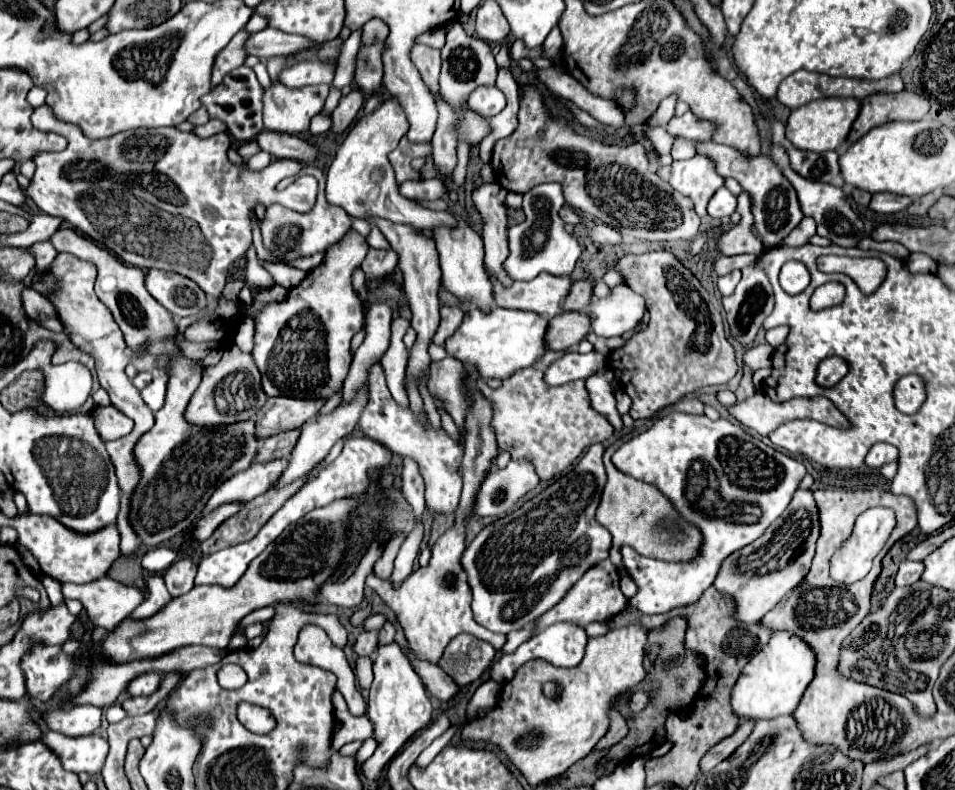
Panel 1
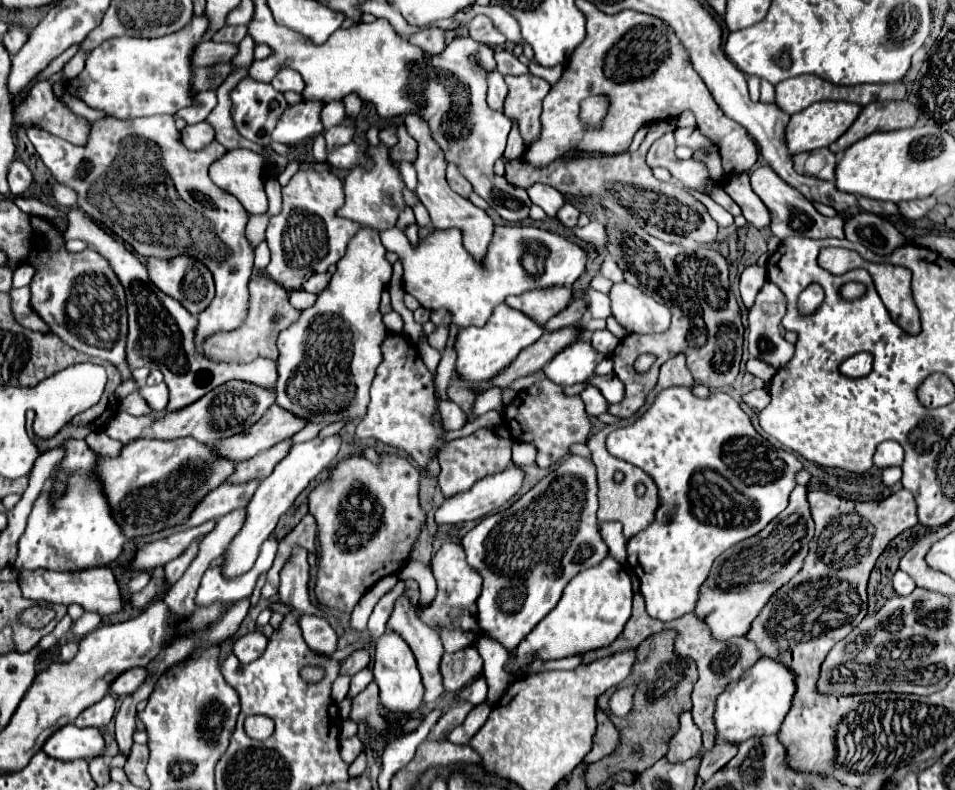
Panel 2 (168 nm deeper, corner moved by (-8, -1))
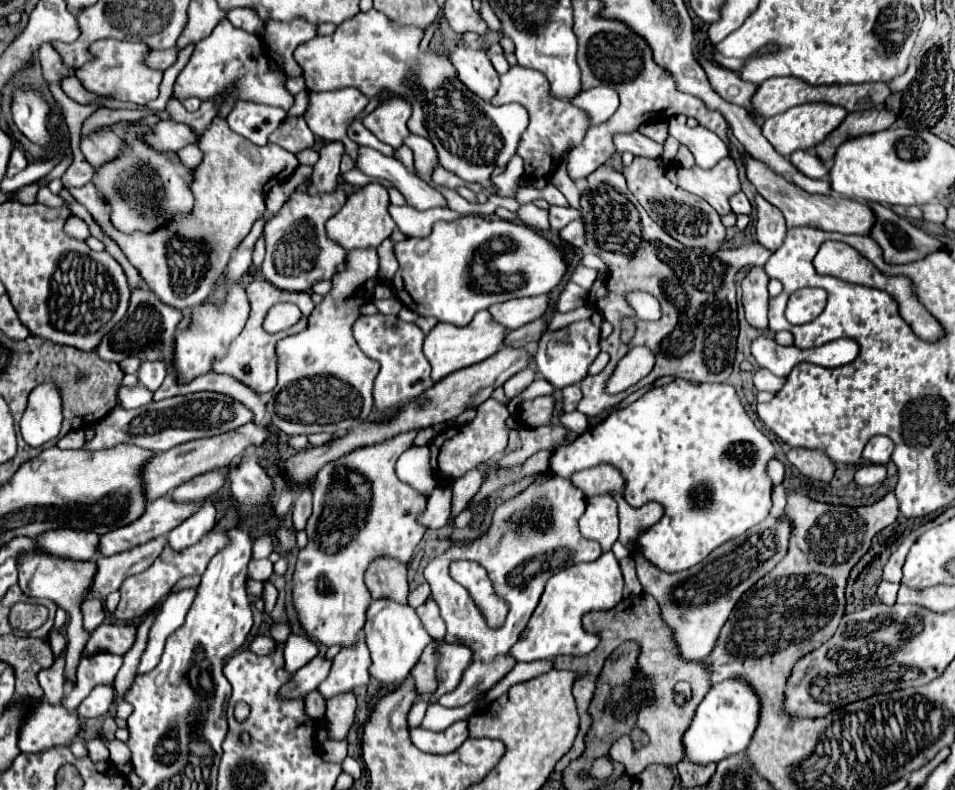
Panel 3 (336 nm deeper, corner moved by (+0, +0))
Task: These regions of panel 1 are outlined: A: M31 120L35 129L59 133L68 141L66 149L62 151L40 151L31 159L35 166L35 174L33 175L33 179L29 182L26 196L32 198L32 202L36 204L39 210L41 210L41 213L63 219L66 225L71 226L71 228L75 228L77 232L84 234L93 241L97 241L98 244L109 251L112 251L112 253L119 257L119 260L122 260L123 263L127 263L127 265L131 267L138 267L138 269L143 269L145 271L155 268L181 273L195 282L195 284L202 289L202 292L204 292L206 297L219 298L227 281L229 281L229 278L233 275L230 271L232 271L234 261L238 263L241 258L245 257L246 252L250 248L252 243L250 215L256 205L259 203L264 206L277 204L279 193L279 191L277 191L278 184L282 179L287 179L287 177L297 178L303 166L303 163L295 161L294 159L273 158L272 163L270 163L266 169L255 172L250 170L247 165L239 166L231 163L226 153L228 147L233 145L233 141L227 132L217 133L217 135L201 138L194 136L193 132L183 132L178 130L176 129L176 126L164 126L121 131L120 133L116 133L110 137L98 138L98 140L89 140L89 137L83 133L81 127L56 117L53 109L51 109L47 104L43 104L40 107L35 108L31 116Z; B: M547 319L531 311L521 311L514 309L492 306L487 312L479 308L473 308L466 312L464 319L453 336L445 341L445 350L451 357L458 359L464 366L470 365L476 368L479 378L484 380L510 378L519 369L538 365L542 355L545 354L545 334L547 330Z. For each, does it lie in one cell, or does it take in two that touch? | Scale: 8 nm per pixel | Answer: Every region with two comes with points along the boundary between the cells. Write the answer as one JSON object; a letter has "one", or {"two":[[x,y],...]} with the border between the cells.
{"A":"one","B":"one"}

